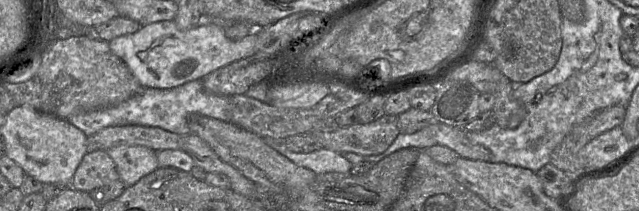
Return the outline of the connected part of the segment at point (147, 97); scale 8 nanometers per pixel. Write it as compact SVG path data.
M202 79L190 81L172 89L143 88L140 93L115 106L81 112L72 115L67 121L83 131L87 137L106 127L126 125L158 127L185 136L191 134L187 120L188 115L193 113L231 122L228 97L206 92Z

